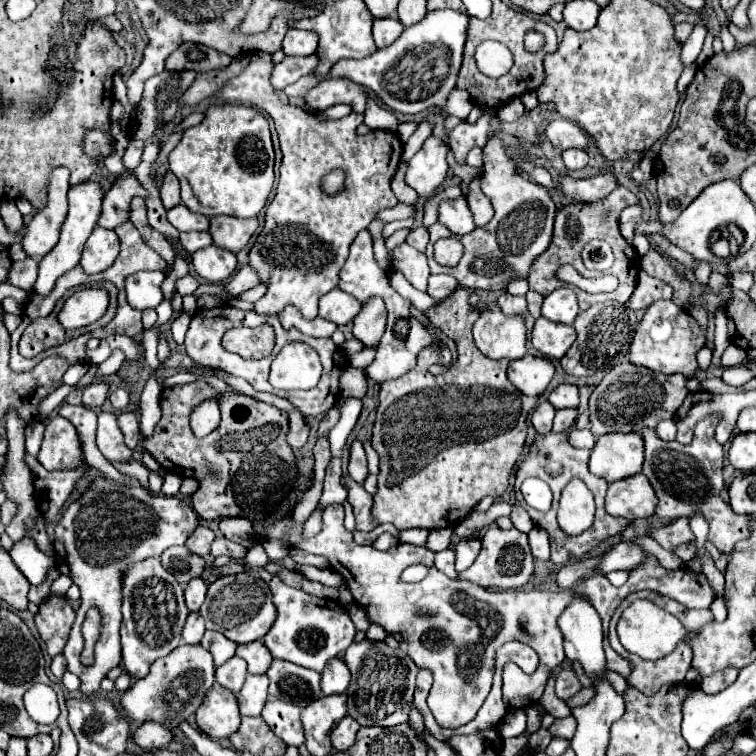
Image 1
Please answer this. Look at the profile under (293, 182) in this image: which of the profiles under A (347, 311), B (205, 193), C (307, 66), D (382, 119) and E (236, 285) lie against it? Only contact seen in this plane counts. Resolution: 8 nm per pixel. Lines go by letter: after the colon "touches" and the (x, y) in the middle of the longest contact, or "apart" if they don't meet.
A: touches (322, 295)
B: touches (249, 105)
C: touches (271, 80)
D: touches (382, 130)
E: touches (256, 272)

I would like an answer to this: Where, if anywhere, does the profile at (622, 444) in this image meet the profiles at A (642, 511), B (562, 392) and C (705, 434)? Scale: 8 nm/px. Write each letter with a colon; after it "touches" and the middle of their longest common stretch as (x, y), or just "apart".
A: touches (625, 477)
B: apart
C: touches (644, 452)

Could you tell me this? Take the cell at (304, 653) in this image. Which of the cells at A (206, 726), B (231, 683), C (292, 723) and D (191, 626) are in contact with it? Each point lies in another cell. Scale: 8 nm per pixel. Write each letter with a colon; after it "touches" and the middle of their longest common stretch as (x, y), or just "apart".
A: apart
B: apart
C: apart
D: apart

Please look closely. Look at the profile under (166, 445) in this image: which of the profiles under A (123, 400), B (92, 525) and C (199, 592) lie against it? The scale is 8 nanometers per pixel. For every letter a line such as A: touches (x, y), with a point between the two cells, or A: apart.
A: apart
B: touches (195, 511)
C: apart

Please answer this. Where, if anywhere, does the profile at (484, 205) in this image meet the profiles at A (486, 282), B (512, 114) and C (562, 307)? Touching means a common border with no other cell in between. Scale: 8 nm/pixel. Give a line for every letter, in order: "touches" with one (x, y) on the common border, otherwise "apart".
A: touches (489, 201)
B: apart
C: apart

